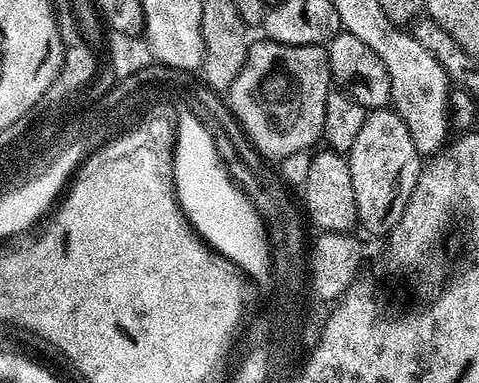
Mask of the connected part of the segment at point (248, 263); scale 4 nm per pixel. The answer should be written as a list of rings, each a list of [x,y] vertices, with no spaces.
[[[189,107],[179,111],[177,129],[174,135],[174,175],[172,188],[178,195],[178,203],[182,212],[194,226],[198,236],[216,253],[227,257],[247,278],[250,277],[258,285],[269,286],[272,281],[270,268],[270,244],[266,238],[266,227],[262,224],[262,216],[252,207],[248,198],[234,186],[232,180],[222,165],[222,160],[216,155],[216,143],[212,143],[212,135],[204,131],[204,123],[192,115]]]

